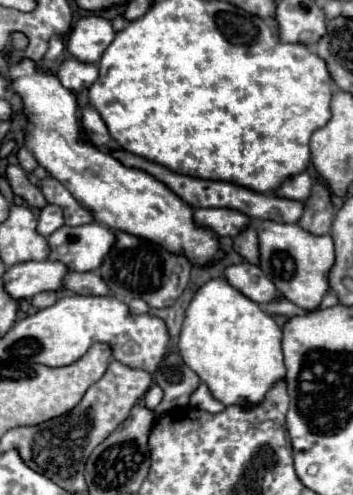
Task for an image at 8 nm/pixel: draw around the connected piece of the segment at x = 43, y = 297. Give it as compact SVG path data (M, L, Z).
M46 291L46 293L38 293L38 295L34 295L34 297L32 297L32 305L34 305L36 309L46 309L46 307L54 305L56 299L58 299L58 297L56 297L54 291Z

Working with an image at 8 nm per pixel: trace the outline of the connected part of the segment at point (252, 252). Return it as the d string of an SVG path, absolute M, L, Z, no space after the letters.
M248 227L234 237L234 249L252 265L258 265L258 239L254 227Z

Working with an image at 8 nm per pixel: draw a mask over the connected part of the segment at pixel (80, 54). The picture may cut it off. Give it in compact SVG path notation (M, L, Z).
M82 17L72 33L68 35L68 51L74 59L82 59L82 63L98 63L102 51L110 47L114 41L112 23L104 17Z

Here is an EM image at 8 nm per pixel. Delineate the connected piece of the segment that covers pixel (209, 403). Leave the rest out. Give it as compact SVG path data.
M204 383L198 385L198 389L194 391L194 395L190 395L190 403L188 407L194 407L194 409L202 409L202 411L208 411L208 413L218 413L218 411L224 411L224 405L220 401L216 401L208 387Z

